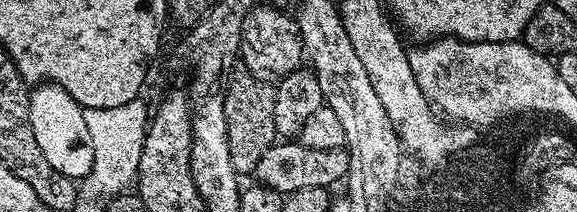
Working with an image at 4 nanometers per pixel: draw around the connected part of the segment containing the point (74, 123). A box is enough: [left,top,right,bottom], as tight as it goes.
[29,82,99,182]

